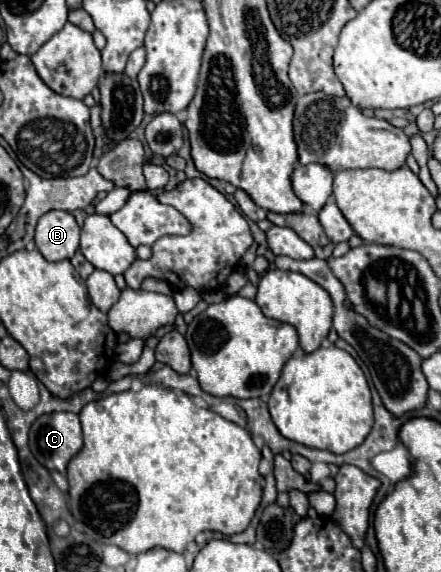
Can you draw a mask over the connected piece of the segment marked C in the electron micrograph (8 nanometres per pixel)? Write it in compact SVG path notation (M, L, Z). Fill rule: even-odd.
M74 413L40 415L30 427L30 451L48 471L66 475L66 465L80 449L82 429Z

